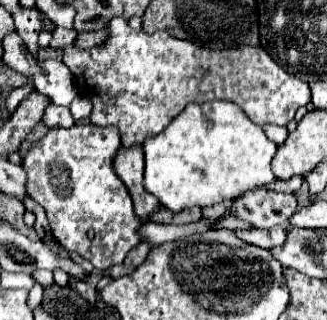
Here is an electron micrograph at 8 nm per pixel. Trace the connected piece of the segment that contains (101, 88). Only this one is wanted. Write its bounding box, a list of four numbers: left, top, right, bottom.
[62,17,310,147]

